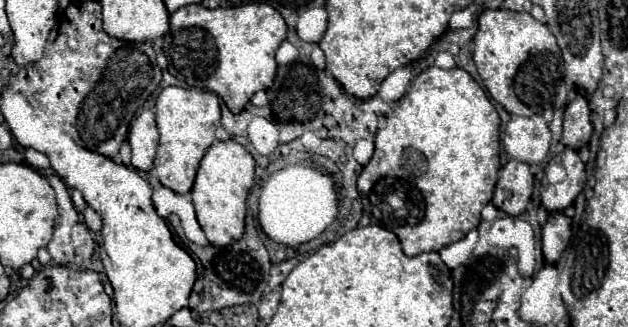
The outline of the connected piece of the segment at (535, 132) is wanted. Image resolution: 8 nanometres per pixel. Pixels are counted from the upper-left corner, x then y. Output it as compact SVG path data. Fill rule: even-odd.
M541 114L535 116L511 116L505 124L503 146L509 156L523 162L541 162L547 156L551 130Z

